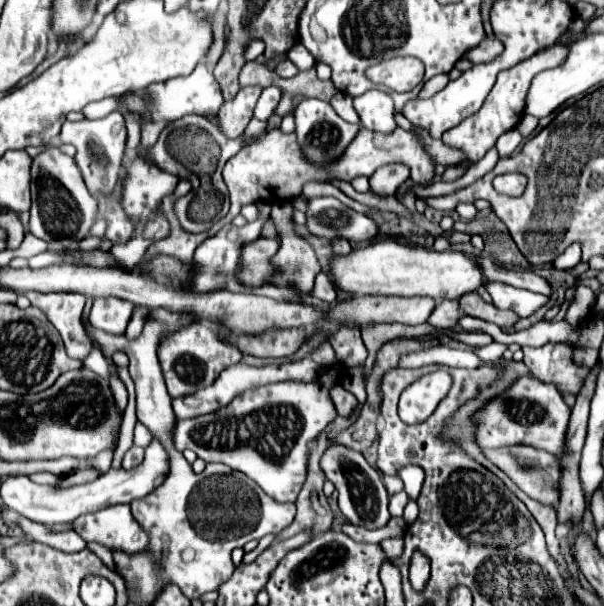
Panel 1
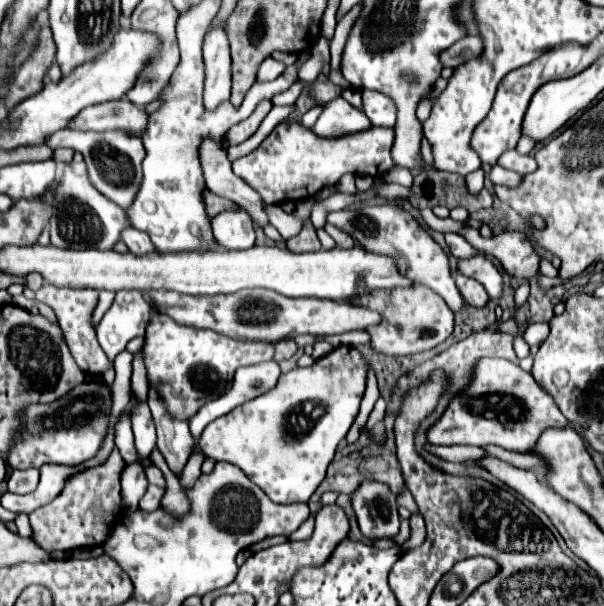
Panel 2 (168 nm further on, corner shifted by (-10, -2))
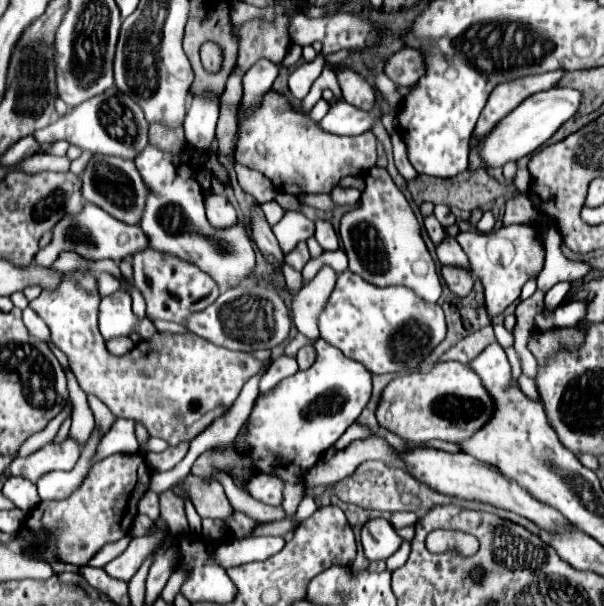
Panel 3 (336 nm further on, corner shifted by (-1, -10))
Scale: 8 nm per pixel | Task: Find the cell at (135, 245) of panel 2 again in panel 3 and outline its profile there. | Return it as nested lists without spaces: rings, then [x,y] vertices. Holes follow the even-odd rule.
[[[144,248],[144,250],[134,252],[130,262],[134,270],[134,286],[142,292],[146,300],[146,316],[150,320],[158,318],[158,320],[172,320],[172,322],[184,324],[184,320],[190,314],[204,310],[220,294],[218,284],[208,274],[198,270],[194,264],[180,260],[178,256],[170,256],[166,252]]]

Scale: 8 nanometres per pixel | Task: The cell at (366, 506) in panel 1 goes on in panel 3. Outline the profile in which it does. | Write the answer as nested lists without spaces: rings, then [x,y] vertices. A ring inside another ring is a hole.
[[[372,518],[364,522],[360,530],[360,542],[368,560],[386,560],[400,548],[402,538],[386,518]]]

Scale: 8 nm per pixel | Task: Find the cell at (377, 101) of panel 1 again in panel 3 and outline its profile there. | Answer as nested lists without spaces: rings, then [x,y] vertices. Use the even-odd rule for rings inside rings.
[[[340,70],[336,76],[338,76],[338,82],[342,86],[342,96],[348,104],[352,104],[358,110],[372,110],[374,92],[358,72]]]

